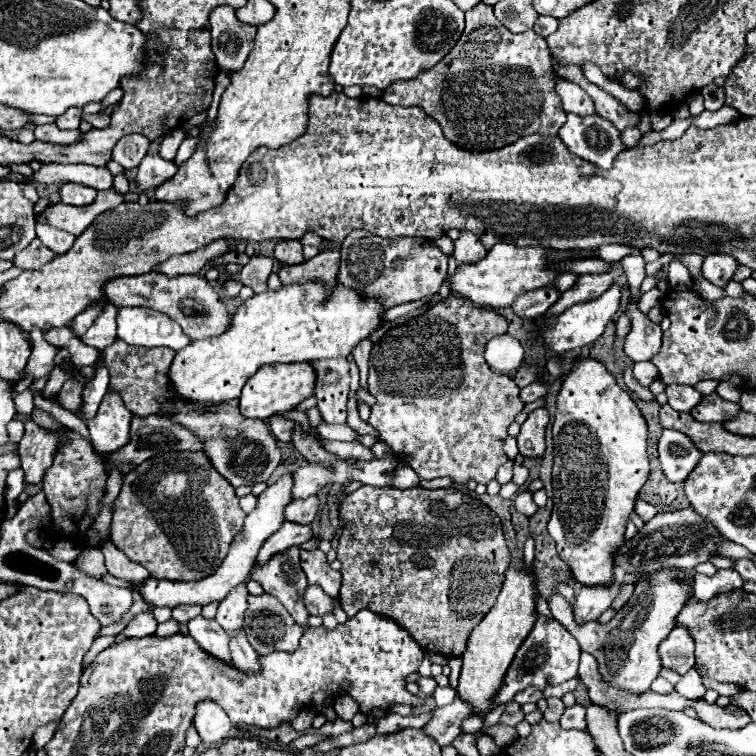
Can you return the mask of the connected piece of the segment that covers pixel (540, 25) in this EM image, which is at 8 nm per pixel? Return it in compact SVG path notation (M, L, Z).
M538 16L536 24L534 24L534 32L540 34L540 36L544 36L544 38L548 34L552 34L556 28L558 28L558 20L552 18L552 16Z

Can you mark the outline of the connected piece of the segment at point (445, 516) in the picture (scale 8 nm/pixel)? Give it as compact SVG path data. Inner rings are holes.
M362 486L344 496L340 518L344 522L338 540L338 560L342 562L342 610L348 616L356 616L356 612L368 608L396 620L422 650L444 654L448 658L462 656L472 628L494 606L504 582L504 572L510 566L510 552L504 542L500 518L478 498L456 488L398 490L372 486Z

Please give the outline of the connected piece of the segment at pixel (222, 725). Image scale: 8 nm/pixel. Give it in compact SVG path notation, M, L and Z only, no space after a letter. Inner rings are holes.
M204 700L196 706L196 716L192 722L204 740L204 744L216 744L228 738L232 722L228 714L212 700Z

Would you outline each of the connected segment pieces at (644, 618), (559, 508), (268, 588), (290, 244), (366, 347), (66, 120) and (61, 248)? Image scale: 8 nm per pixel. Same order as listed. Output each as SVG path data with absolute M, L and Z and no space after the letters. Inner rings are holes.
M662 568L656 576L642 576L636 584L632 598L624 604L622 610L608 622L588 622L578 626L574 622L572 606L560 596L554 594L550 600L550 610L554 618L578 640L584 652L590 652L600 666L600 674L606 682L618 684L624 690L632 690L636 694L648 692L652 680L658 676L662 662L658 654L658 646L662 640L668 638L672 628L676 626L676 616L692 598L694 574L680 572L678 568Z
M586 358L574 362L572 370L564 374L562 380L564 384L556 400L556 416L552 426L554 510L548 522L548 534L552 536L560 558L582 586L608 586L614 582L614 556L620 544L624 544L624 530L634 510L636 496L650 474L646 420L630 394L616 384L614 376L598 360Z
M296 546L272 556L264 566L254 568L250 578L260 582L264 592L276 596L302 630L308 628L310 614L304 608L304 588L308 582L300 568L300 550Z
M298 240L280 242L274 248L274 258L280 264L300 264L300 260L304 260L304 256L302 256L302 244Z
M360 340L360 344L352 350L352 356L354 356L354 362L358 364L360 381L359 384L366 391L368 390L368 358L370 358L370 348L372 348L372 342L370 340Z
M72 107L56 119L56 125L60 129L78 129L82 121L82 109Z
M36 222L36 234L52 252L56 252L56 256L62 256L64 252L68 252L68 248L72 248L72 244L76 240L72 234L60 232L58 228L52 228L52 226L40 224L40 222Z

